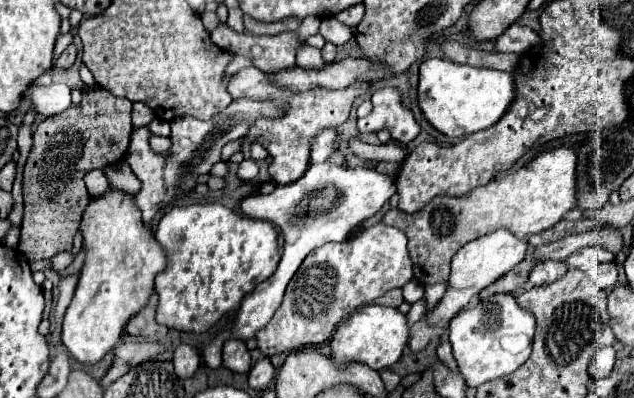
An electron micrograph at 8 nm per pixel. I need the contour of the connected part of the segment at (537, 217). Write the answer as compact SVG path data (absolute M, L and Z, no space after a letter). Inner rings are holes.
M568 147L546 151L532 159L528 167L518 169L514 175L490 181L484 187L462 197L434 197L418 213L402 213L400 209L386 211L382 223L398 227L408 237L408 251L414 263L414 279L420 285L444 283L450 273L454 253L486 233L510 229L516 237L528 237L556 225L576 203L576 153Z

